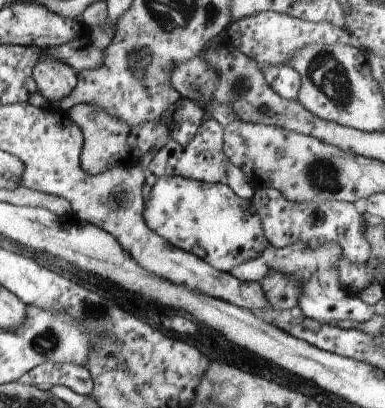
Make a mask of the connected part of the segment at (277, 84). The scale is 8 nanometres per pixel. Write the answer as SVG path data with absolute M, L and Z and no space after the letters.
M280 64L280 66L261 65L261 68L266 82L276 94L286 100L297 100L301 89L301 76L297 70L294 70L289 64Z

